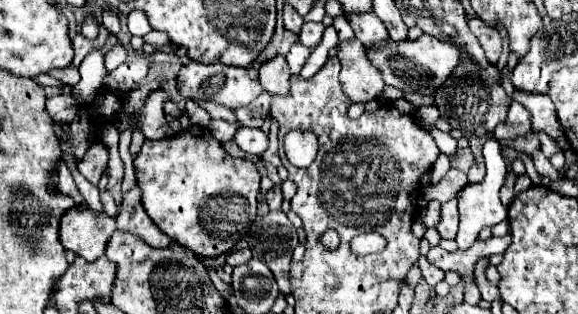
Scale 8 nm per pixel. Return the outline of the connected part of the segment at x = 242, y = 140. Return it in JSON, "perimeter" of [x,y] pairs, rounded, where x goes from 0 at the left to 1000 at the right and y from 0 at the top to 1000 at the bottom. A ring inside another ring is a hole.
{"perimeter":[[[419,404],[412,411],[405,449],[412,455],[412,468],[433,494],[453,494],[464,475],[464,430],[453,411],[433,411],[433,404]]]}

